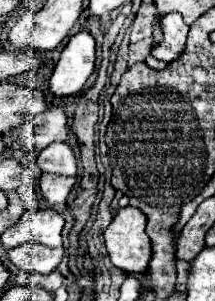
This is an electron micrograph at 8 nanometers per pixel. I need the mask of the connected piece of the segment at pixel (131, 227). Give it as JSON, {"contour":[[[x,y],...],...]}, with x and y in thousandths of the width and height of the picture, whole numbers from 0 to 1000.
{"contour":[[[595,681],[549,694],[484,767],[512,867],[577,907],[670,907],[698,887],[707,807],[679,781],[679,734],[651,694]]]}

